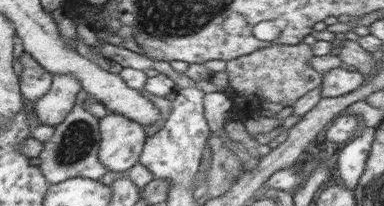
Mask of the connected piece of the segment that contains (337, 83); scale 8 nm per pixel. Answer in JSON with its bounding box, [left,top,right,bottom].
[319,67,367,98]

